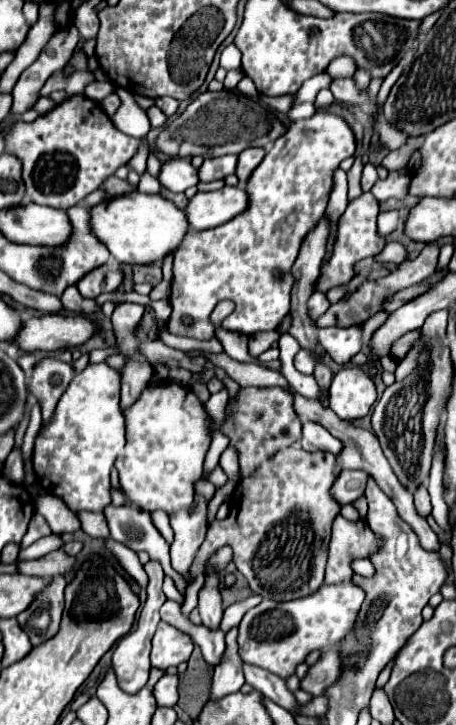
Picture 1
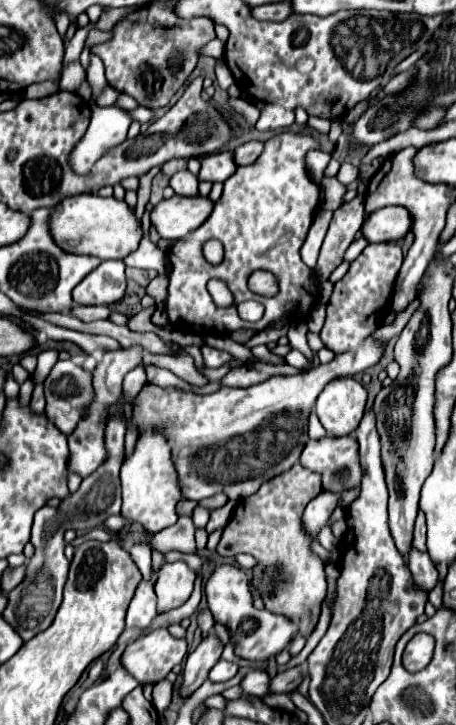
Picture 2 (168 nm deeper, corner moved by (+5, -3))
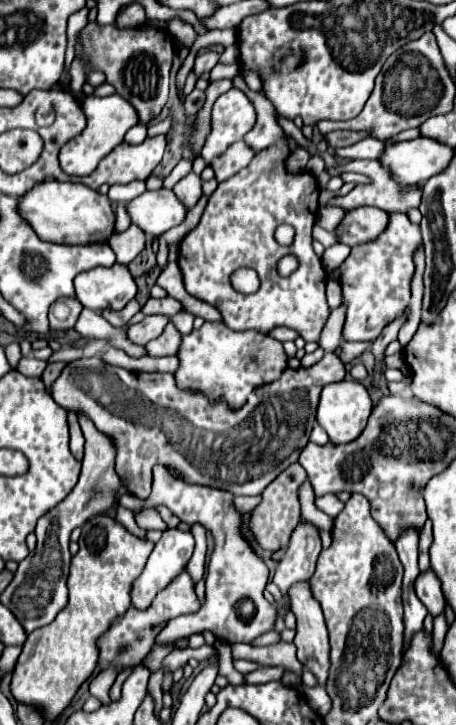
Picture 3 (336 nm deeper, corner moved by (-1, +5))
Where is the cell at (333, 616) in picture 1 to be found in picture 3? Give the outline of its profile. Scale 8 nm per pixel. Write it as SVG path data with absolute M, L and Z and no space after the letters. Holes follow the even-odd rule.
M154 466L152 494L145 500L125 493L119 504L130 510L154 508L159 504L168 506L182 522L200 522L216 540L216 548L208 562L206 572L206 602L198 612L178 616L168 622L168 626L158 634L156 642L172 642L176 638L186 638L194 632L210 630L214 636L222 636L226 642L252 642L258 636L274 630L276 608L262 596L268 582L266 564L252 552L252 548L240 536L240 514L234 510L234 494L222 492L218 488L206 488L198 484L186 484L176 480L168 468Z

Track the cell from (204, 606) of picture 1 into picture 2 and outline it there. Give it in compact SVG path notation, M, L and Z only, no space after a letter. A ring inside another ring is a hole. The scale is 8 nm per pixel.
M210 634L200 642L200 646L186 658L186 666L182 672L182 686L180 686L180 698L190 698L208 678L208 672L214 668L214 664L222 656L222 644L220 640Z

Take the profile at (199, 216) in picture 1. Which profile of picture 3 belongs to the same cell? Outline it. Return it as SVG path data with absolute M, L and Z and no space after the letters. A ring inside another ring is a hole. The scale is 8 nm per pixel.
M160 188L156 192L144 192L128 202L128 212L132 224L140 226L148 236L162 236L170 228L182 224L188 210L172 190Z

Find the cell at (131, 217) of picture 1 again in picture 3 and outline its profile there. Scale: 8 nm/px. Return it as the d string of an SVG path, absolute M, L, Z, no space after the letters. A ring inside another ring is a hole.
M46 182L20 198L20 212L30 222L34 232L46 242L54 244L108 244L114 234L116 214L112 210L112 202L106 194L92 190L84 184L72 182Z

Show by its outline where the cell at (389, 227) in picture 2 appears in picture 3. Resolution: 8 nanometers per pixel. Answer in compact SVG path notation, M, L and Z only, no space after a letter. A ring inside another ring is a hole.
M362 206L350 210L344 216L342 224L338 226L338 240L348 246L372 242L386 230L388 222L390 222L388 212L376 206Z

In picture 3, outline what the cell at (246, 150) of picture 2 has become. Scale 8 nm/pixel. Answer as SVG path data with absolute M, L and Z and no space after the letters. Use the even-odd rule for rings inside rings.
M236 75L233 79L233 86L242 90L250 100L252 104L256 106L256 112L258 112L258 120L256 120L256 126L244 136L244 142L254 150L262 150L262 148L268 148L270 144L274 144L274 140L282 138L284 136L284 130L278 126L276 122L276 112L274 112L274 106L270 104L270 100L264 96L264 94L258 94L250 90L245 81L239 75Z

